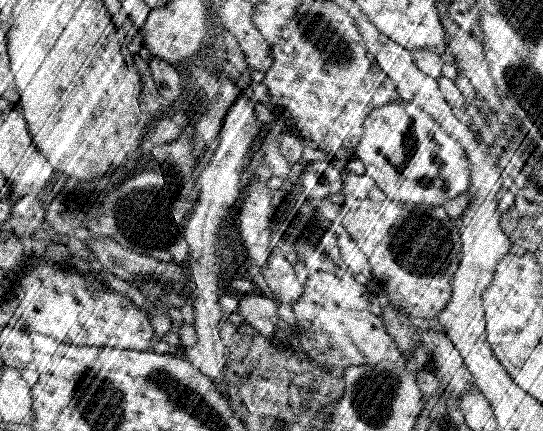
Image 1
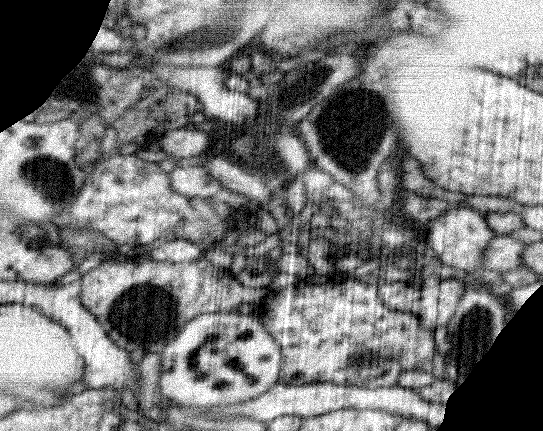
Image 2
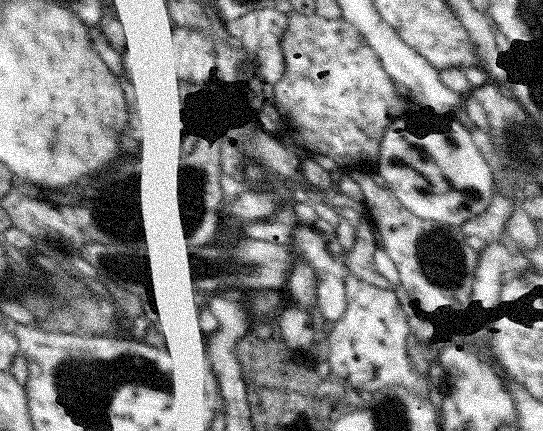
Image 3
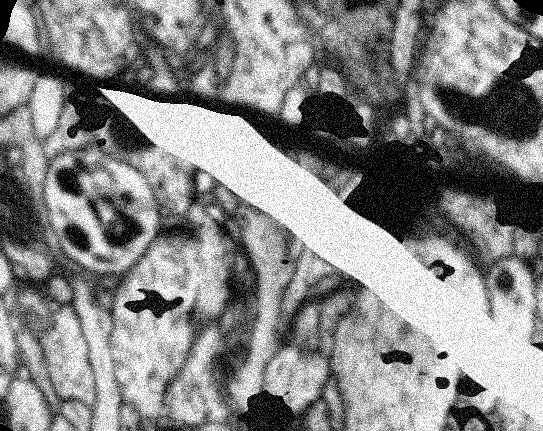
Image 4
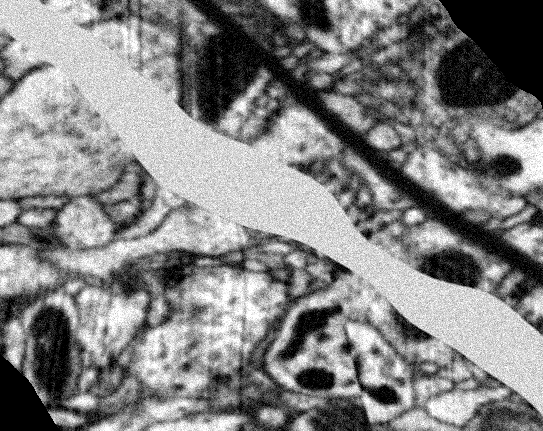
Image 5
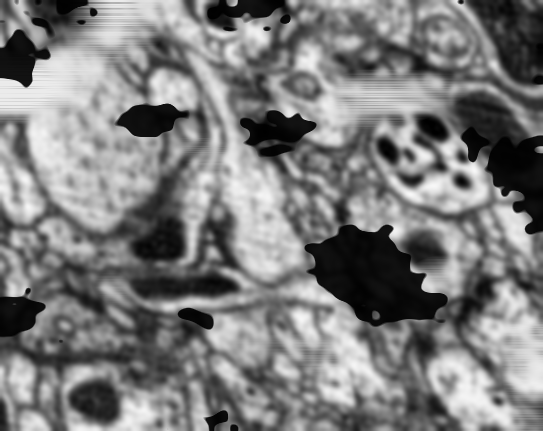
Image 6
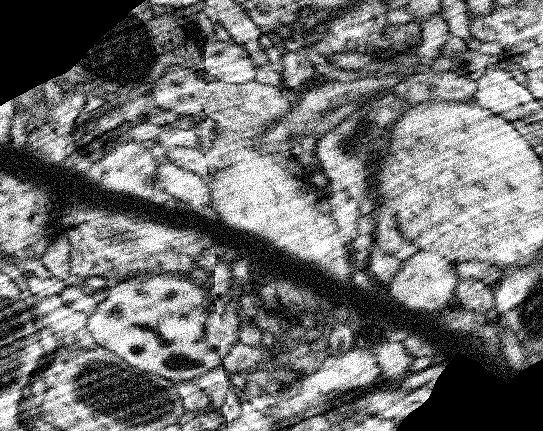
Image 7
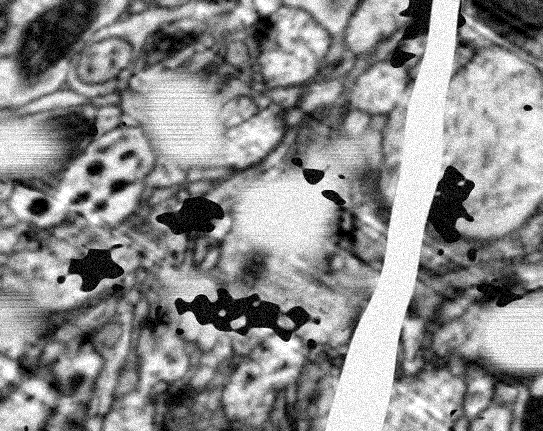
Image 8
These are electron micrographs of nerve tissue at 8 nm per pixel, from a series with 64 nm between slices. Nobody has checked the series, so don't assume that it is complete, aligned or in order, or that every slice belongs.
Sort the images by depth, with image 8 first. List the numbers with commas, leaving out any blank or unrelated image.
8, 7, 6, 5, 4, 3, 2, 1

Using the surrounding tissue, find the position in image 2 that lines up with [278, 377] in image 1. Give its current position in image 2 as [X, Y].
[124, 119]

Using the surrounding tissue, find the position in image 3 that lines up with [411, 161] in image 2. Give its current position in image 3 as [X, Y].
[118, 140]

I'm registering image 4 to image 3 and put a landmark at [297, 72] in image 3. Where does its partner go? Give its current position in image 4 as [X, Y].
[191, 326]

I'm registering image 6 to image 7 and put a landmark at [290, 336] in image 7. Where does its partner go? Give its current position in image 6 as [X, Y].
[349, 51]

